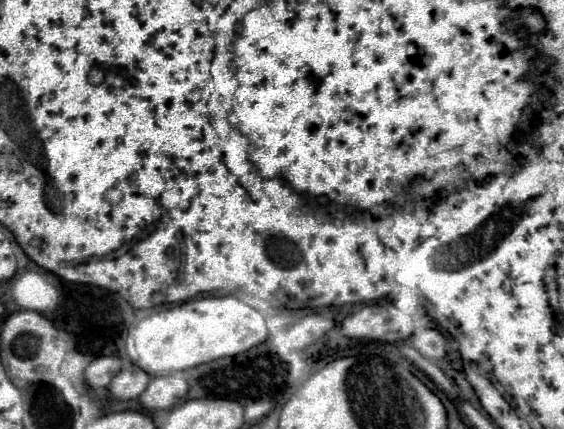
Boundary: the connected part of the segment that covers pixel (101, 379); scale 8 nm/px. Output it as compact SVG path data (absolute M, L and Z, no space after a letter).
M100 356L90 362L86 368L86 382L90 388L106 388L110 380L120 372L120 358L116 356Z

